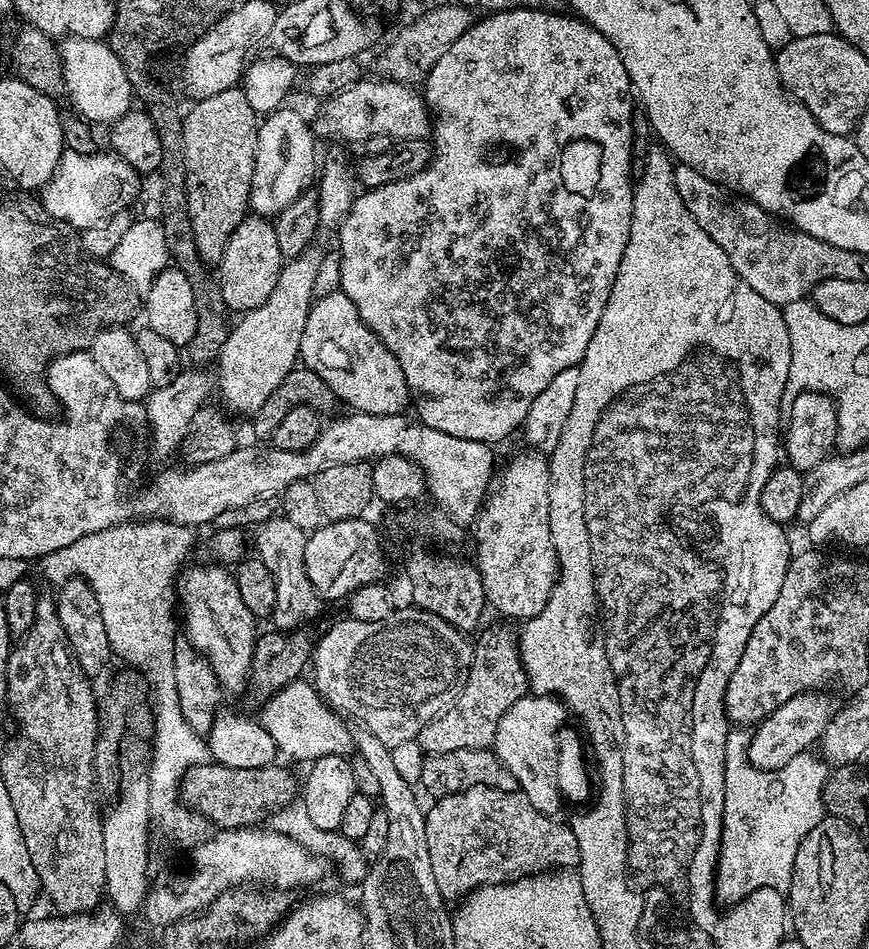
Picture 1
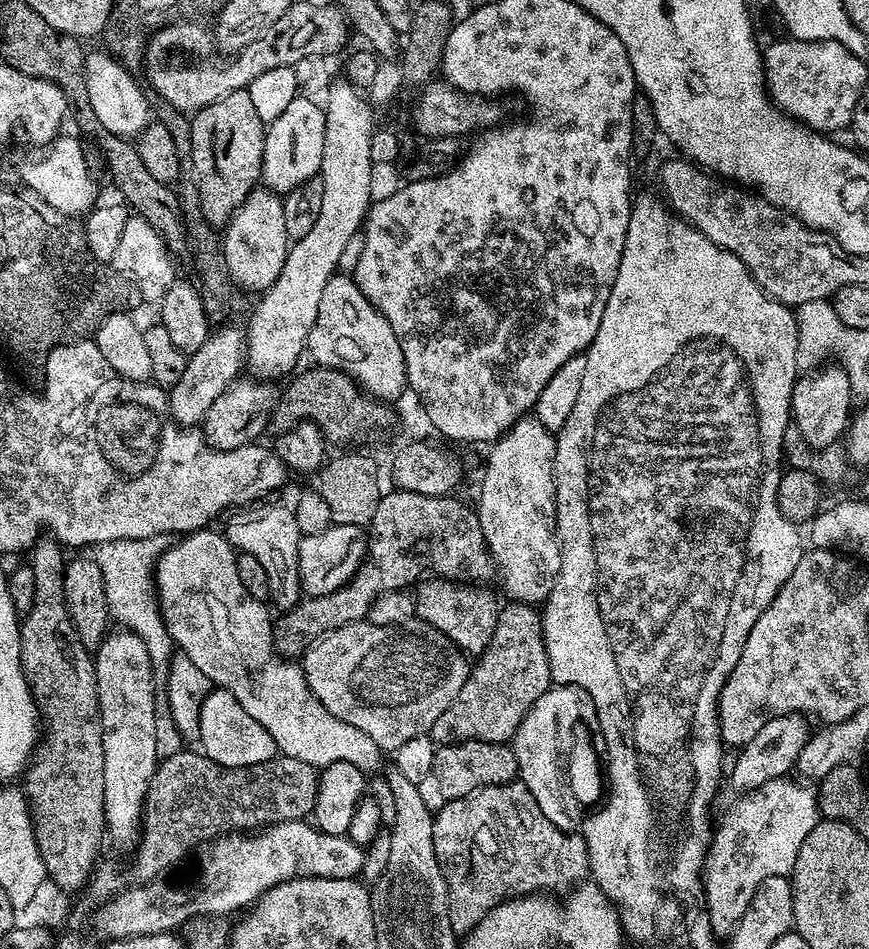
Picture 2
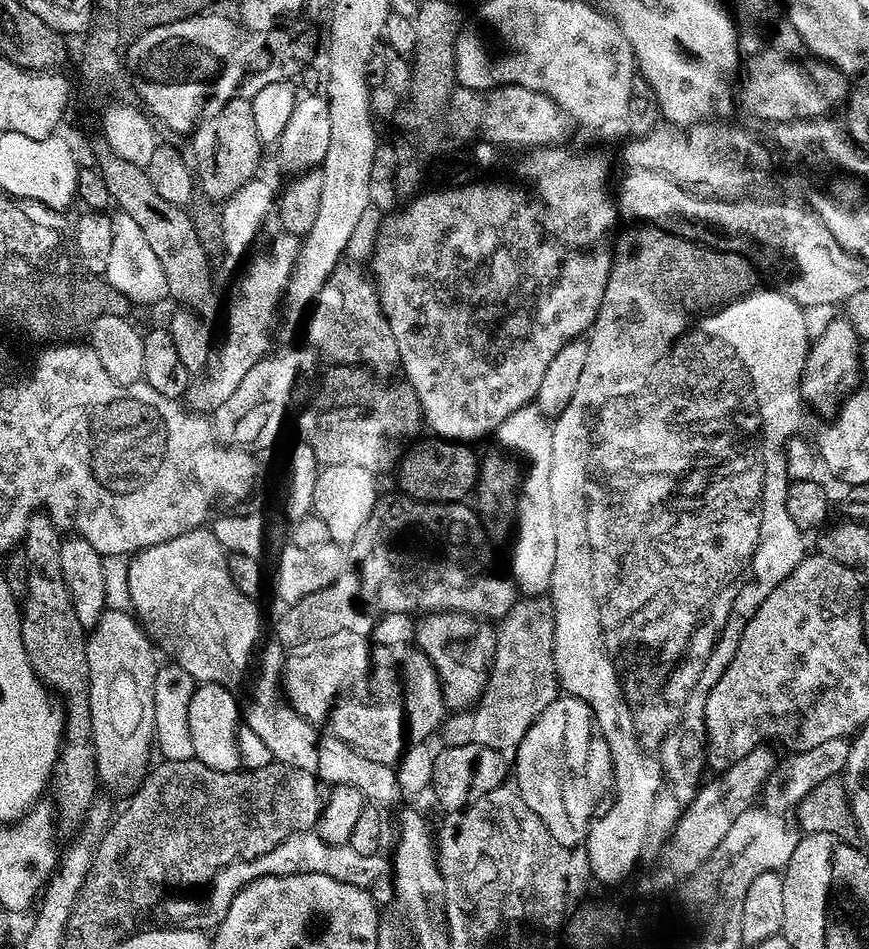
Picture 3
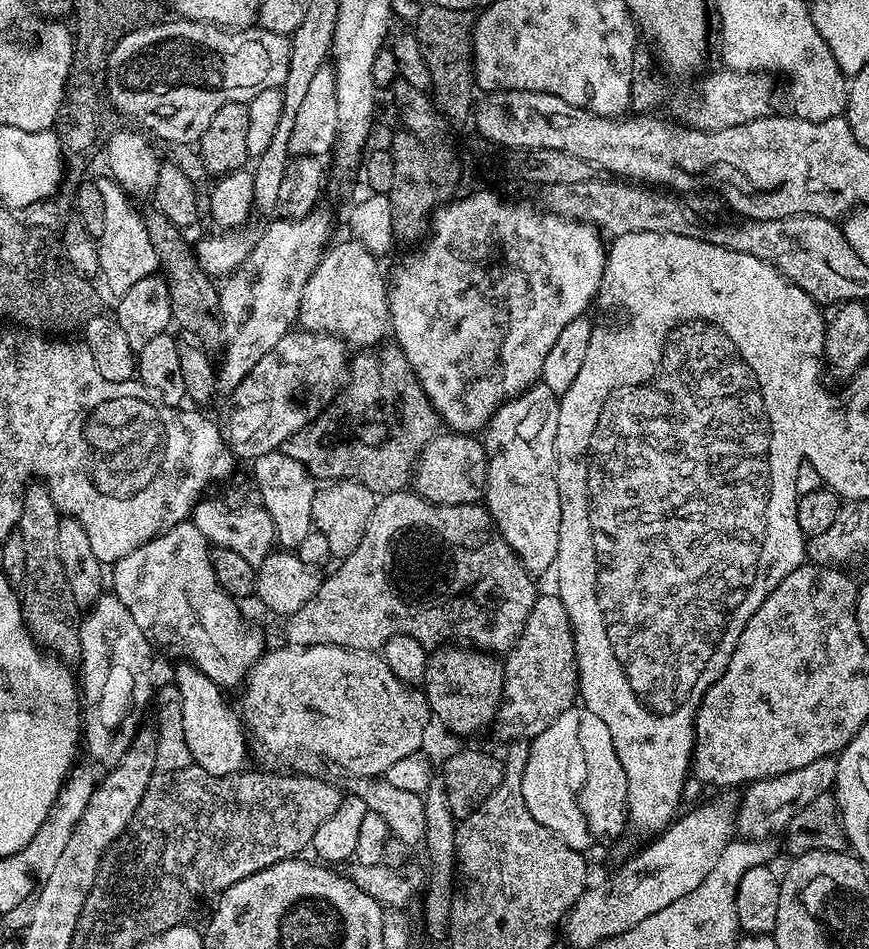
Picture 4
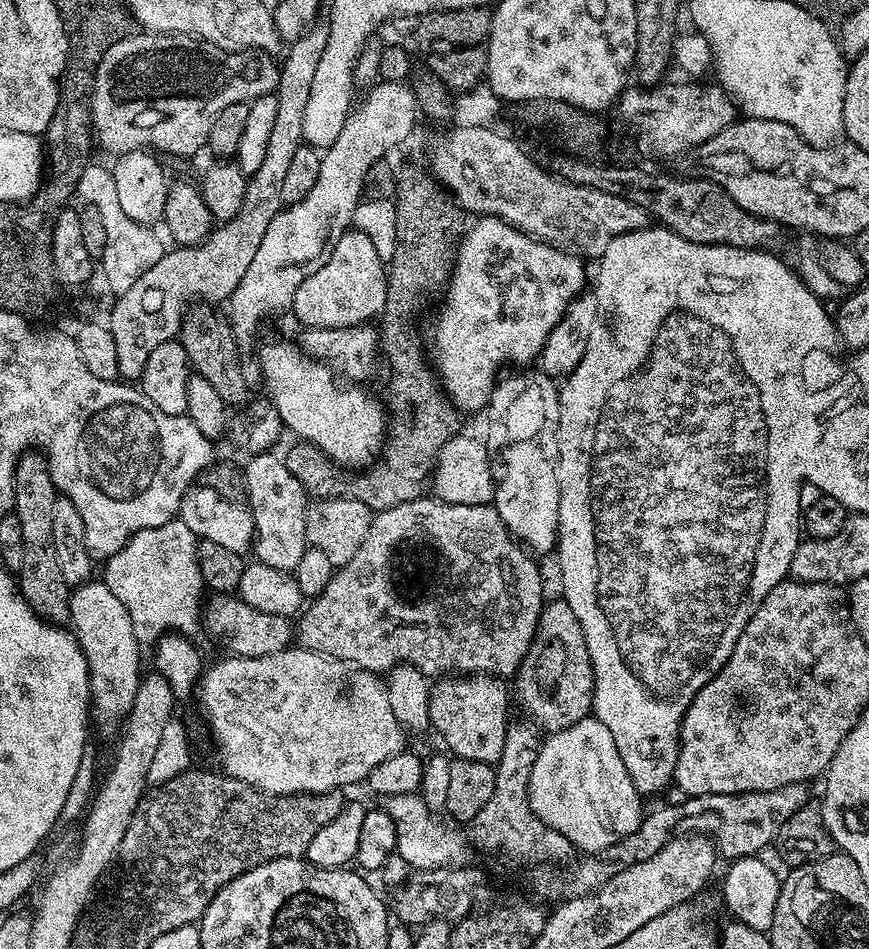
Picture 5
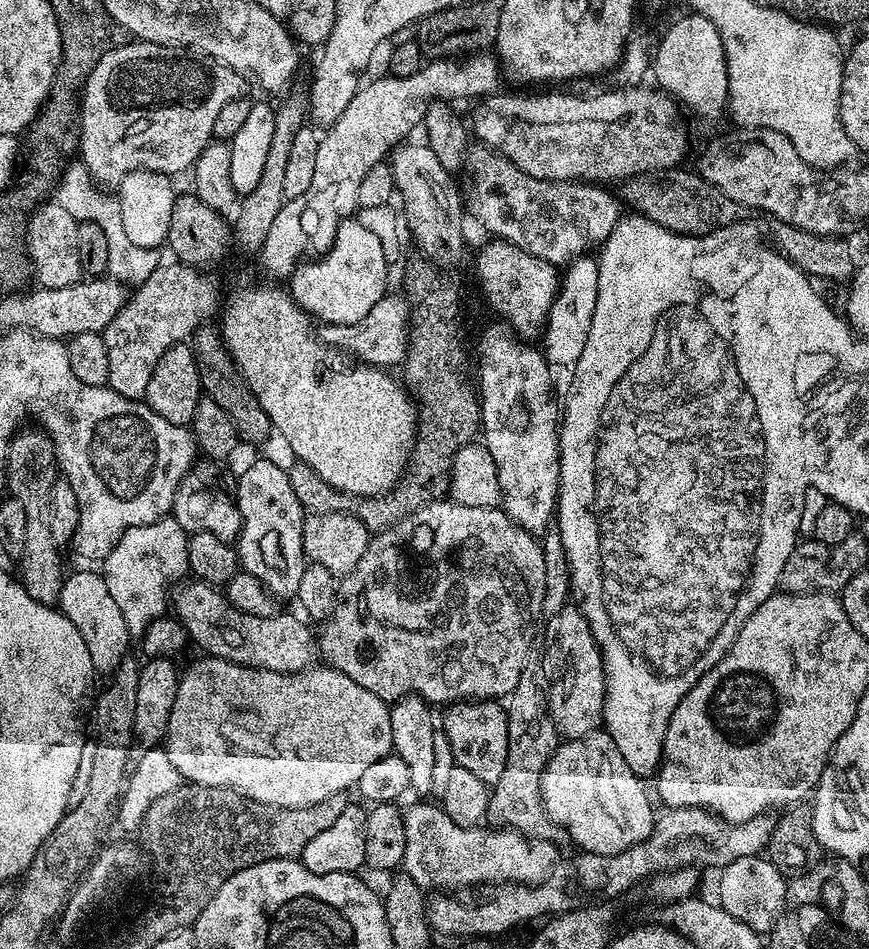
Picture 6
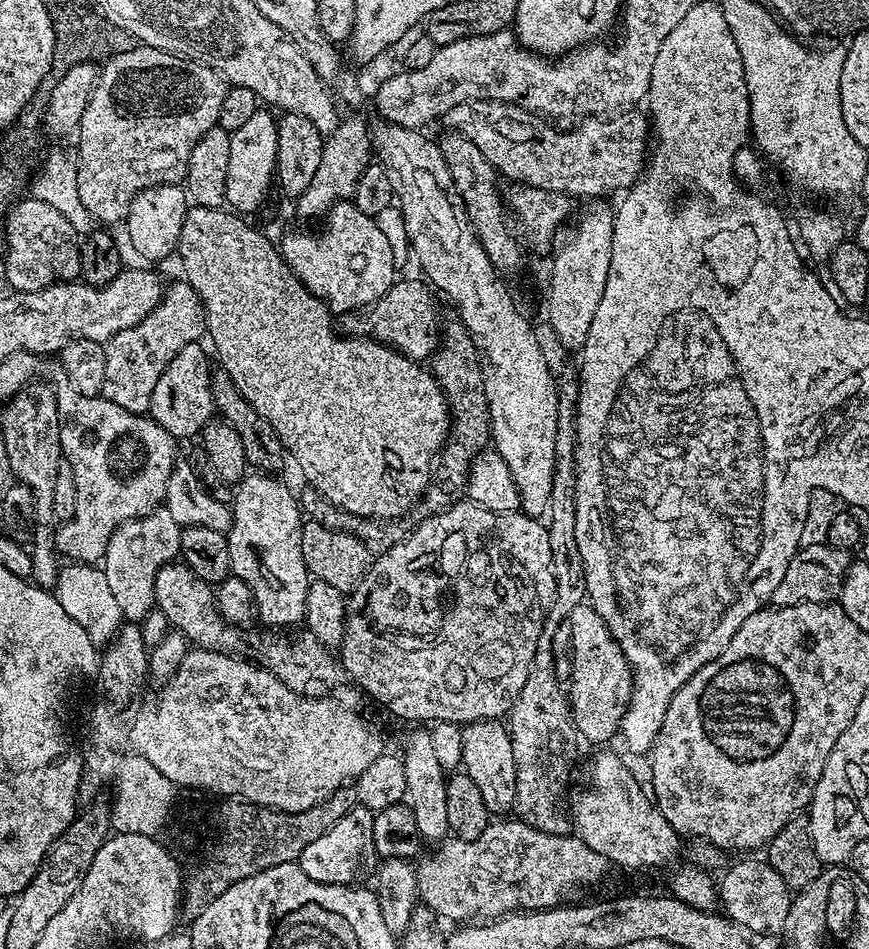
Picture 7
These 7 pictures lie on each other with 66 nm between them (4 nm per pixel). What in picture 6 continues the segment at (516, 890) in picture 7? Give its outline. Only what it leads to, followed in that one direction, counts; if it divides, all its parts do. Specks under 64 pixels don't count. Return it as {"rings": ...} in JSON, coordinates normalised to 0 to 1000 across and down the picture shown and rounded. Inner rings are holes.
{"rings":[[[479,845],[471,851],[464,852],[465,865],[467,866],[467,900],[463,911],[464,918],[476,925],[482,936],[489,938],[539,938],[544,934],[558,932],[623,932],[640,914],[646,895],[632,885],[609,885],[590,872],[579,870],[567,875],[562,870],[551,872],[533,872],[522,866],[518,866],[510,850],[499,851],[493,845]]]}

